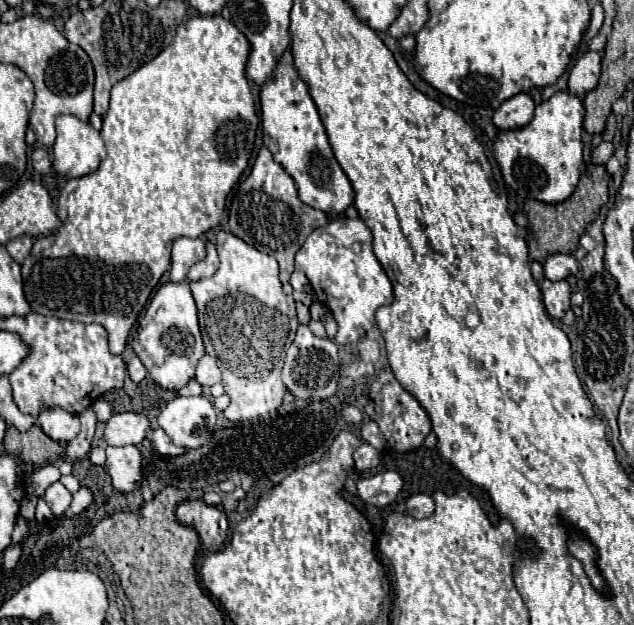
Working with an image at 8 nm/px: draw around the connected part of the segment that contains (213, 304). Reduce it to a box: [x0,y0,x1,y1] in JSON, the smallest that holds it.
[189,231,299,421]

